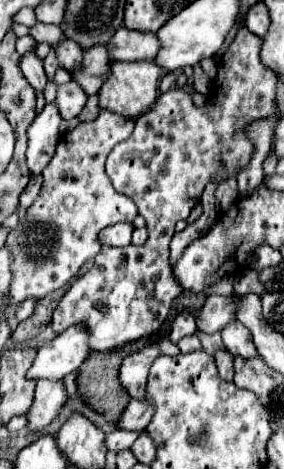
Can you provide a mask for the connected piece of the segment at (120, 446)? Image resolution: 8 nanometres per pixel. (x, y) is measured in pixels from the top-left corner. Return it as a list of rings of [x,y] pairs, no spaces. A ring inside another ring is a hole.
[[[114,430],[106,436],[106,446],[108,450],[114,450],[114,452],[120,452],[120,450],[126,450],[132,446],[132,442],[140,436],[140,432],[128,432],[128,430]]]

